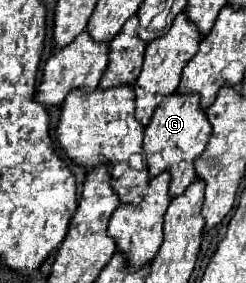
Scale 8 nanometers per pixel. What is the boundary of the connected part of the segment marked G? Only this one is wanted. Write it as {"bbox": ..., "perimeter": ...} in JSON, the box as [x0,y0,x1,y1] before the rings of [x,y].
{"bbox":[144,94,212,198],"perimeter":[[[170,94],[164,98],[160,108],[154,112],[152,122],[144,130],[144,154],[150,178],[170,172],[170,198],[186,192],[186,188],[196,180],[194,160],[204,152],[212,128],[208,124],[206,112],[200,108],[198,94]]]}

